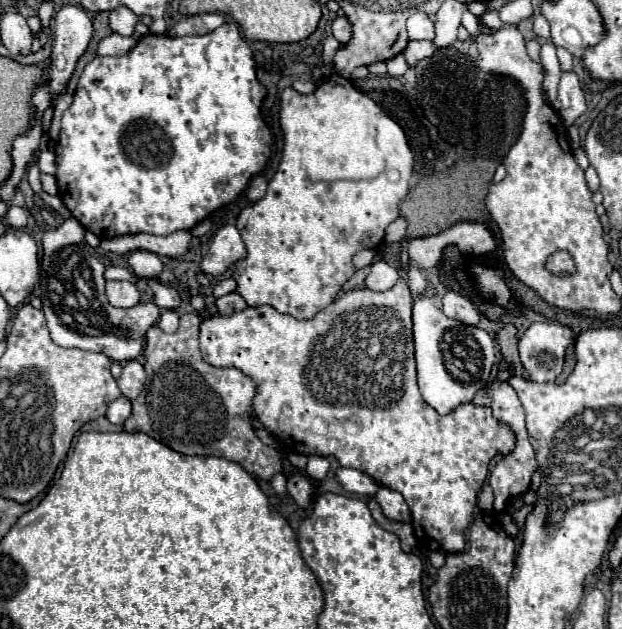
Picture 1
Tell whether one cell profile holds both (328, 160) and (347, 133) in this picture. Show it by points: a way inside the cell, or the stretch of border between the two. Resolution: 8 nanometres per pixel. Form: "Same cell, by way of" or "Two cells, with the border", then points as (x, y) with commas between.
Same cell, by way of (336, 147)

